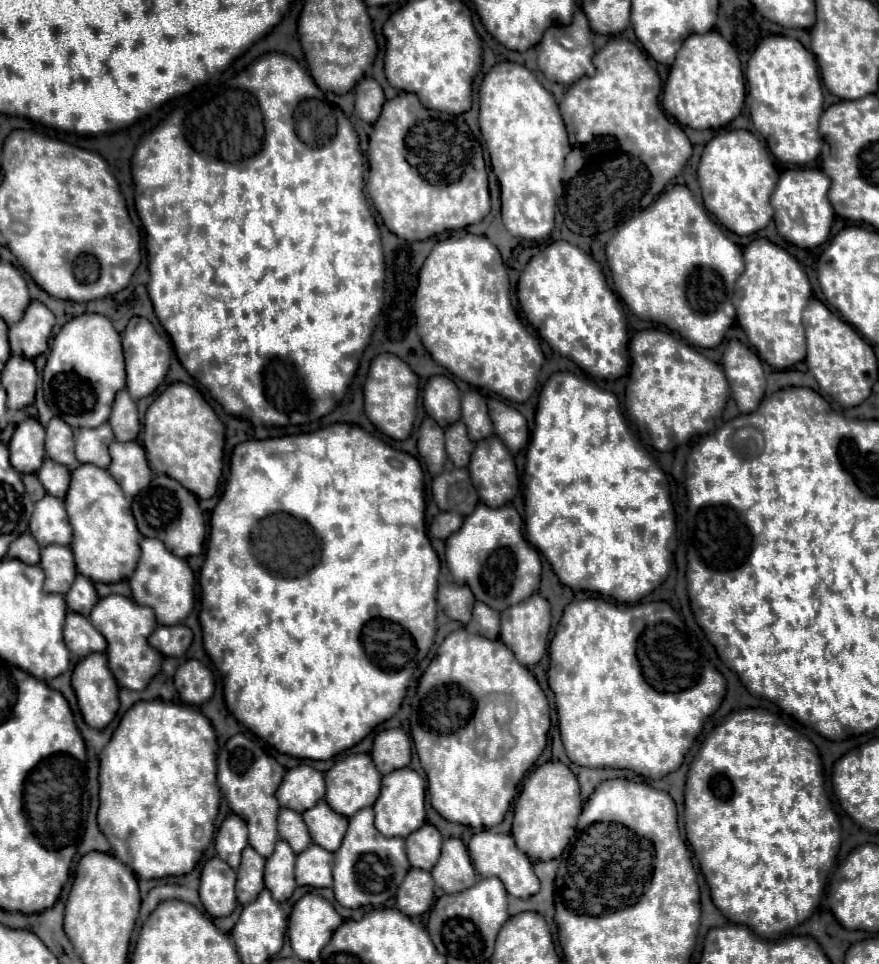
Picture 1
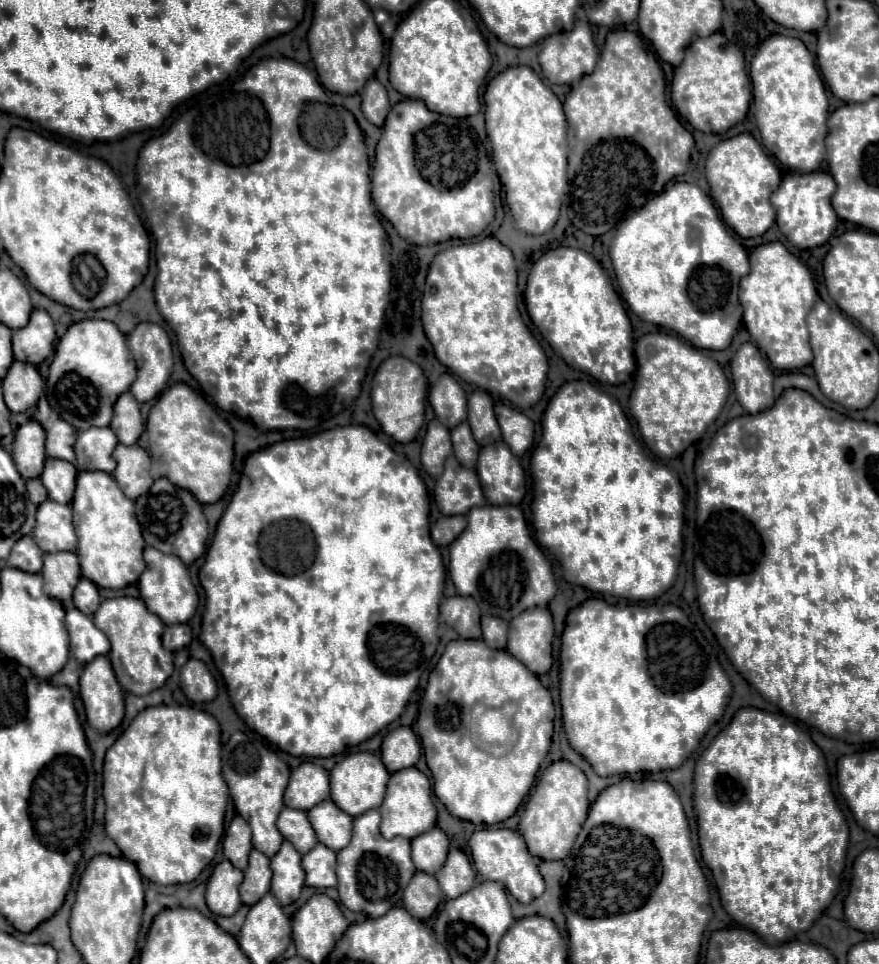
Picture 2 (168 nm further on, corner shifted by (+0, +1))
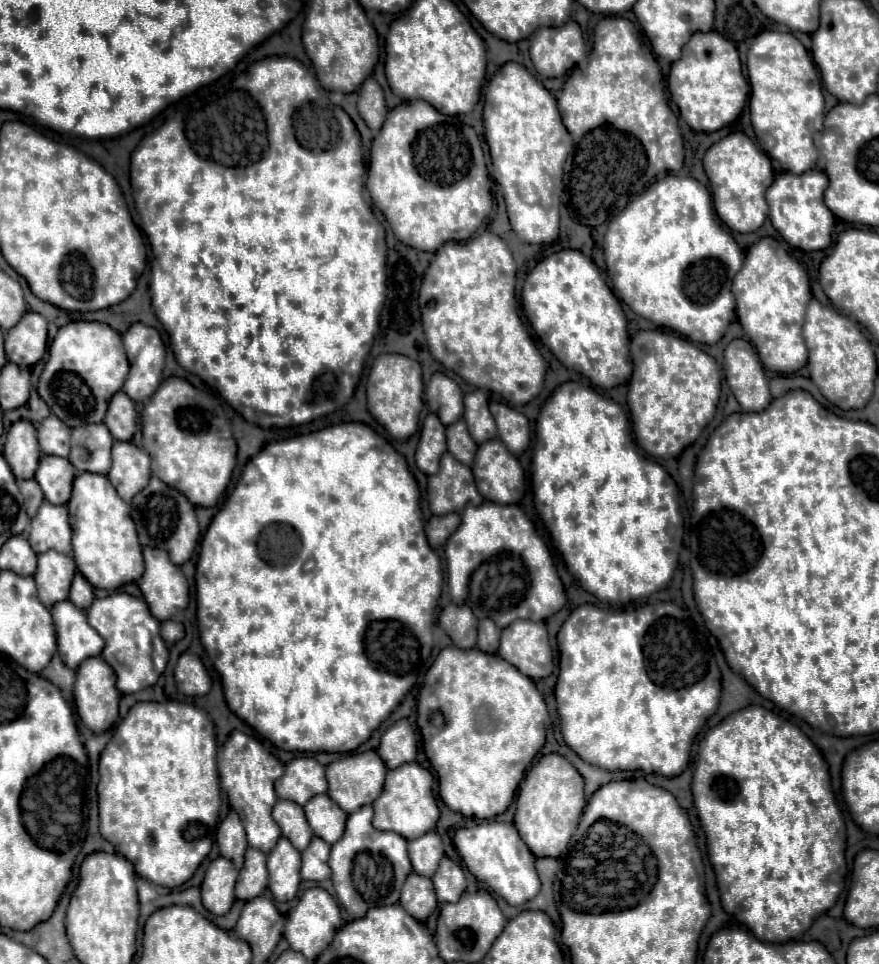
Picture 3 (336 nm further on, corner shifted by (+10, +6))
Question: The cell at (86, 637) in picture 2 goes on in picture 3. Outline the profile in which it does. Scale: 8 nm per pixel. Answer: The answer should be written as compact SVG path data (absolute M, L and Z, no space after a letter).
M57 602L51 608L57 632L57 654L65 666L77 668L85 658L99 656L105 640L87 622L85 610L77 610L73 602Z

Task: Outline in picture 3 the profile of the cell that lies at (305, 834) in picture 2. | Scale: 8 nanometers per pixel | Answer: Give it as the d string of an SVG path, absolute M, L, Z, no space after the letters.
M279 800L273 808L273 820L281 826L283 836L289 838L299 852L303 852L305 846L309 846L313 832L305 818L303 806L297 806L289 800Z

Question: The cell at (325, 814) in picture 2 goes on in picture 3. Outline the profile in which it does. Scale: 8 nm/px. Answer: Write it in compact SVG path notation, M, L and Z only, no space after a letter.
M317 794L317 798L311 798L303 808L315 836L329 844L335 844L341 838L345 832L347 812L343 812L327 794Z

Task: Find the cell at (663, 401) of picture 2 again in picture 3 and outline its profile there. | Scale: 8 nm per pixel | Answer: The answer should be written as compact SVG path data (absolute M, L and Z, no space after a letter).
M639 330L631 338L631 356L633 356L633 376L631 376L631 390L627 394L627 402L631 408L633 432L639 446L655 458L677 458L683 448L691 446L701 430L713 420L717 402L721 396L721 366L715 362L713 356L695 348L689 340L681 338L679 334L667 334L659 330Z

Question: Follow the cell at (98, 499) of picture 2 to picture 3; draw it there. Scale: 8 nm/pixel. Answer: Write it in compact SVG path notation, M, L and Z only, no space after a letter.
M79 474L73 482L73 496L67 504L73 528L73 554L81 574L89 578L95 588L115 590L123 584L137 582L145 570L141 544L133 526L129 504L121 502L117 490L109 488L109 480L103 474Z

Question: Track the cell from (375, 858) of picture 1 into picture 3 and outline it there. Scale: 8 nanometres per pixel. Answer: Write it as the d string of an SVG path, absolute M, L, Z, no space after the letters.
M363 806L361 810L349 814L345 834L333 844L329 866L333 870L333 886L341 906L353 916L363 918L369 908L397 904L401 896L401 886L405 878L413 872L407 856L407 840L395 832L375 830L371 824L373 808Z

